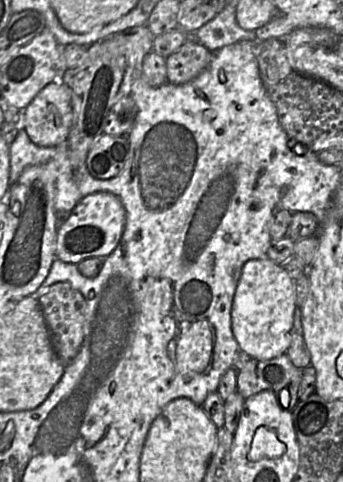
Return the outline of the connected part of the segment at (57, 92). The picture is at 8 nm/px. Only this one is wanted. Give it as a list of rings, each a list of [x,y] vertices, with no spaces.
[[[63,82],[47,84],[25,108],[25,131],[40,147],[66,143],[73,125],[71,89]]]

